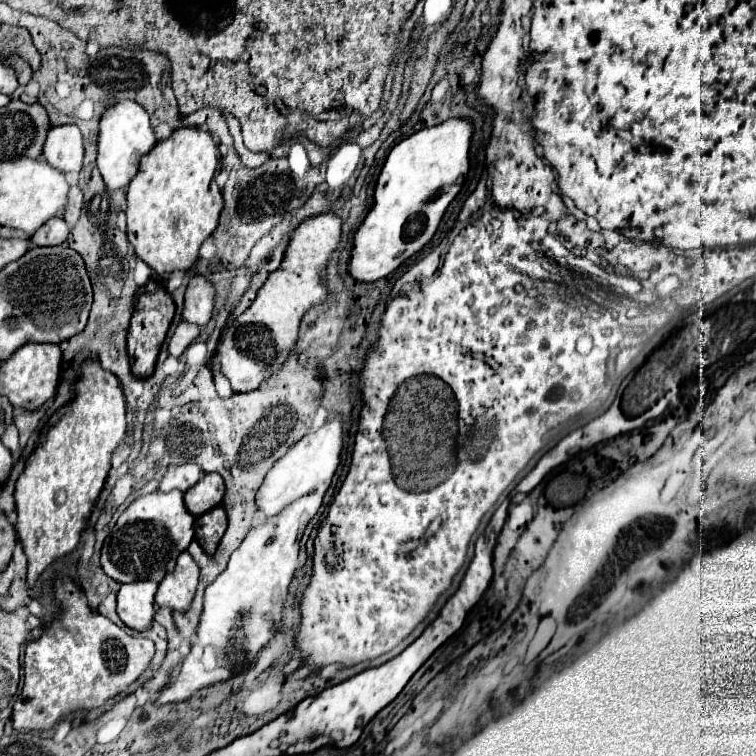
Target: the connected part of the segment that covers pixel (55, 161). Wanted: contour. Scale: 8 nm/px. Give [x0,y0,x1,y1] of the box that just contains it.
[45,125,83,173]

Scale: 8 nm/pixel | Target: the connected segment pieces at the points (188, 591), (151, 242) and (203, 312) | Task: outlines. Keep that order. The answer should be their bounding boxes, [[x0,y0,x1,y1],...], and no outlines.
[[155,551,199,611],[127,127,223,279],[183,275,215,325]]

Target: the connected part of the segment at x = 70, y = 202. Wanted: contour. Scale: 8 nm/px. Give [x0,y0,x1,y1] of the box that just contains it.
[63,185,83,227]

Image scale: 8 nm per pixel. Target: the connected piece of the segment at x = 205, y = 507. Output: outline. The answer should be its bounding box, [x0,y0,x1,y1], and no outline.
[185,473,225,517]

